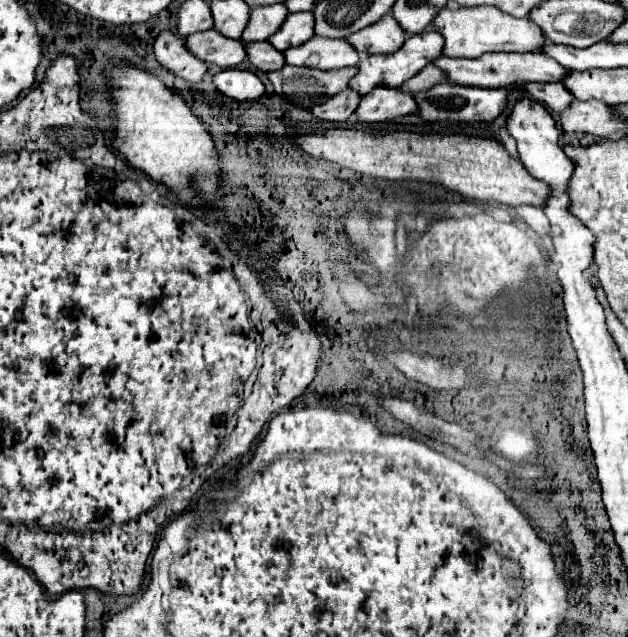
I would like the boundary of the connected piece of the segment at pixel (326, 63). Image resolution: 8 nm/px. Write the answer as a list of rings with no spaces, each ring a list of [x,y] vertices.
[[[315,35],[307,43],[285,51],[289,65],[303,65],[315,69],[341,69],[359,63],[359,53],[345,39],[325,39]]]

